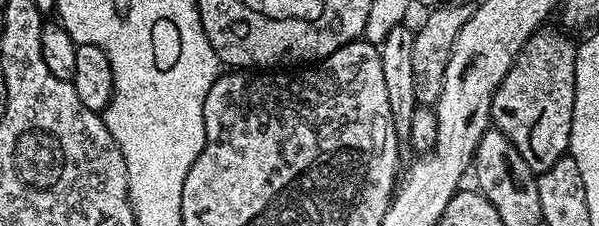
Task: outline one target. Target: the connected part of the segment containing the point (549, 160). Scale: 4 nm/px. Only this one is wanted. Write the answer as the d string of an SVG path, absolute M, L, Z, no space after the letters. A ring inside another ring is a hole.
M542 28L533 34L523 44L519 56L511 64L507 76L499 84L493 97L492 125L515 144L519 156L527 160L527 168L531 168L536 175L547 172L561 158L566 157L571 136L571 120L573 119L573 105L575 104L575 60L577 46L565 34L557 30Z

